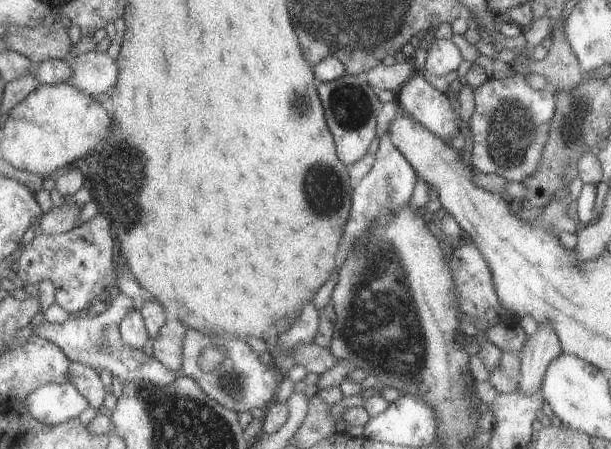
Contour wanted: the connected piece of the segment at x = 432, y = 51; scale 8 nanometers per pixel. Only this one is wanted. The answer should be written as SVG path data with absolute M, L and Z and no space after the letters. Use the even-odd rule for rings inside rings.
M434 38L428 45L425 67L421 75L443 76L456 70L462 61L460 51L449 39Z

